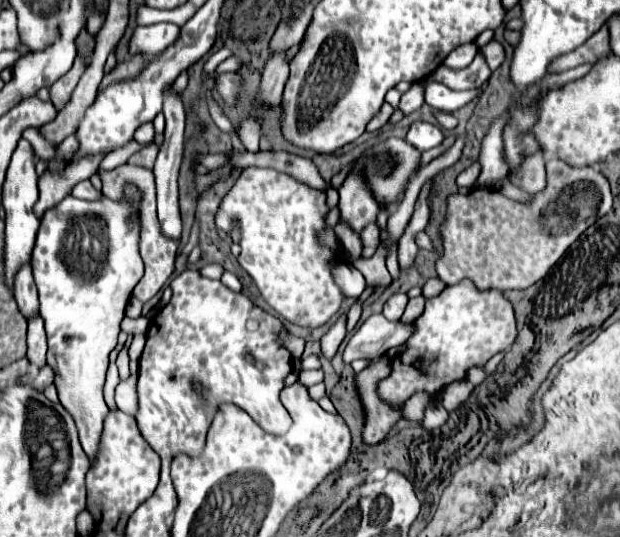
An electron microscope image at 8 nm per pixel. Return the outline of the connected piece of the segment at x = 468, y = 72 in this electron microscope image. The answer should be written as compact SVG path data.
M479 51L477 59L469 67L449 69L449 67L441 65L429 79L445 83L449 89L463 91L463 89L477 89L477 87L485 85L489 75L491 75L491 69L485 65L485 57L481 57L481 51Z

